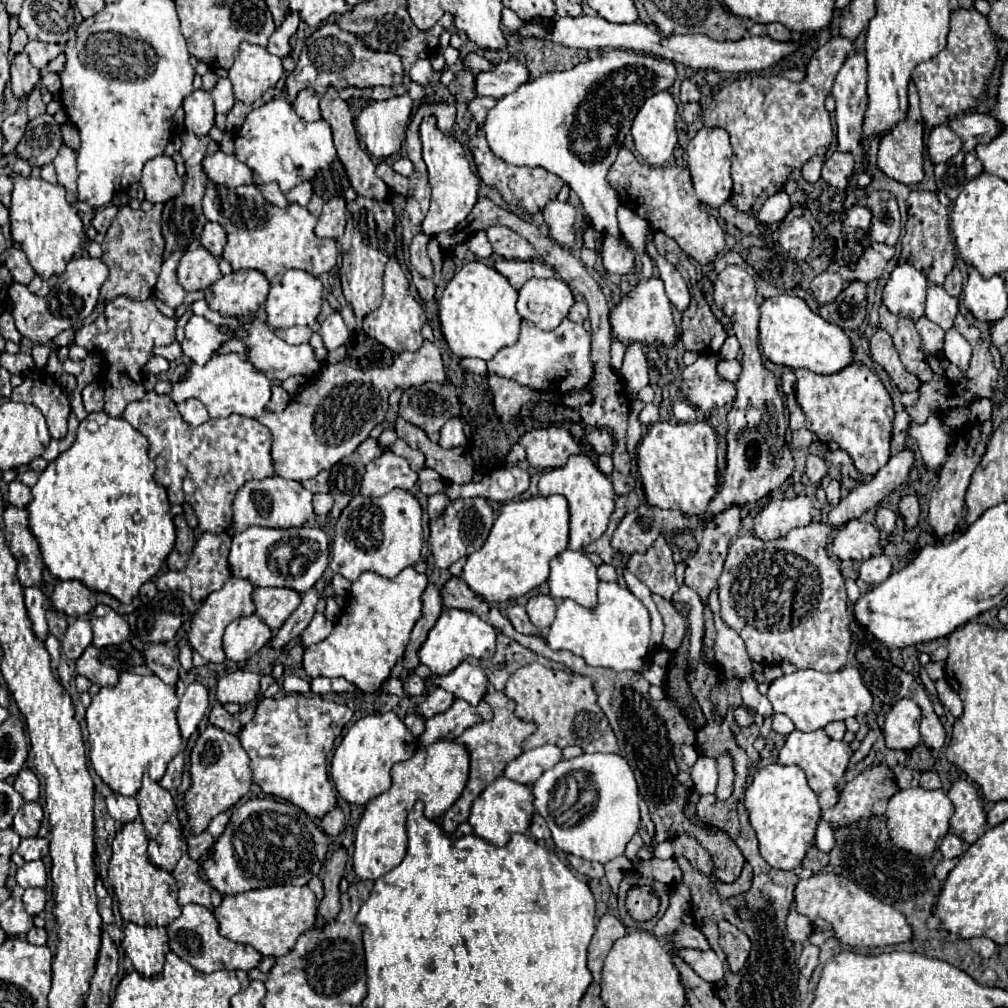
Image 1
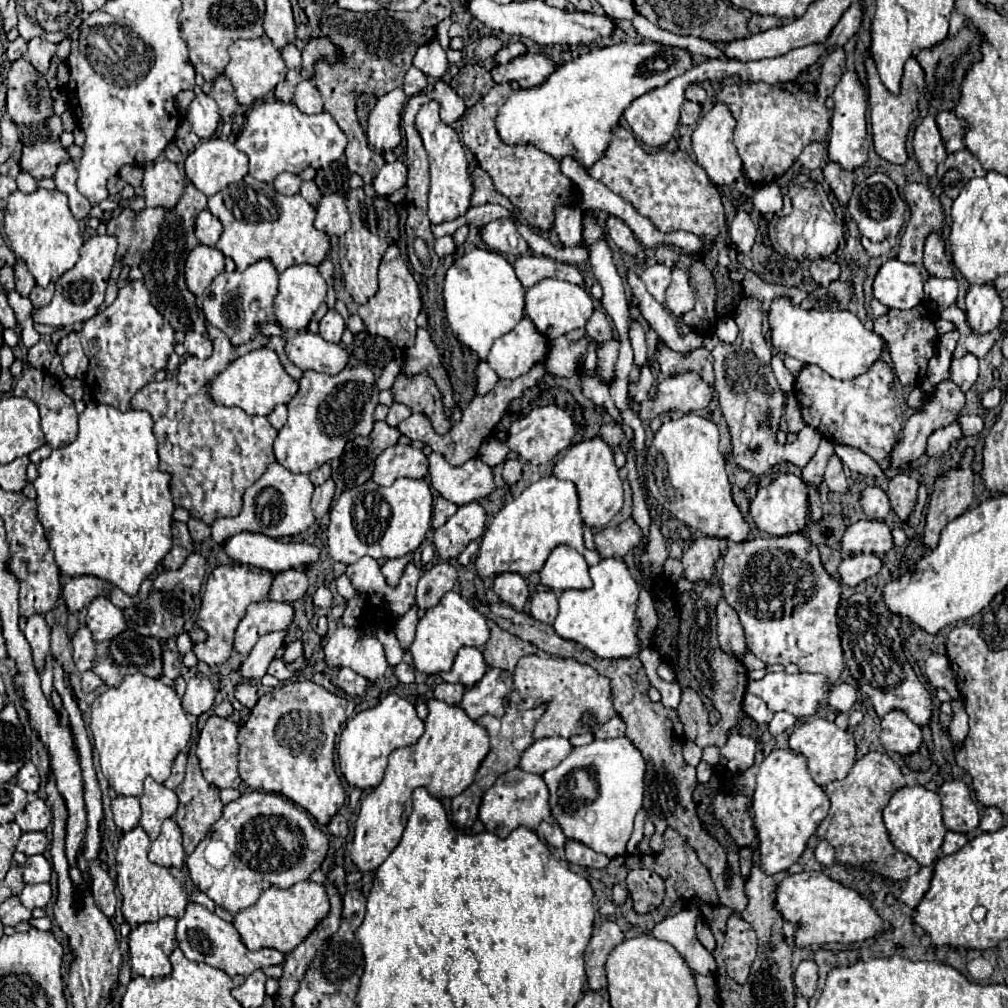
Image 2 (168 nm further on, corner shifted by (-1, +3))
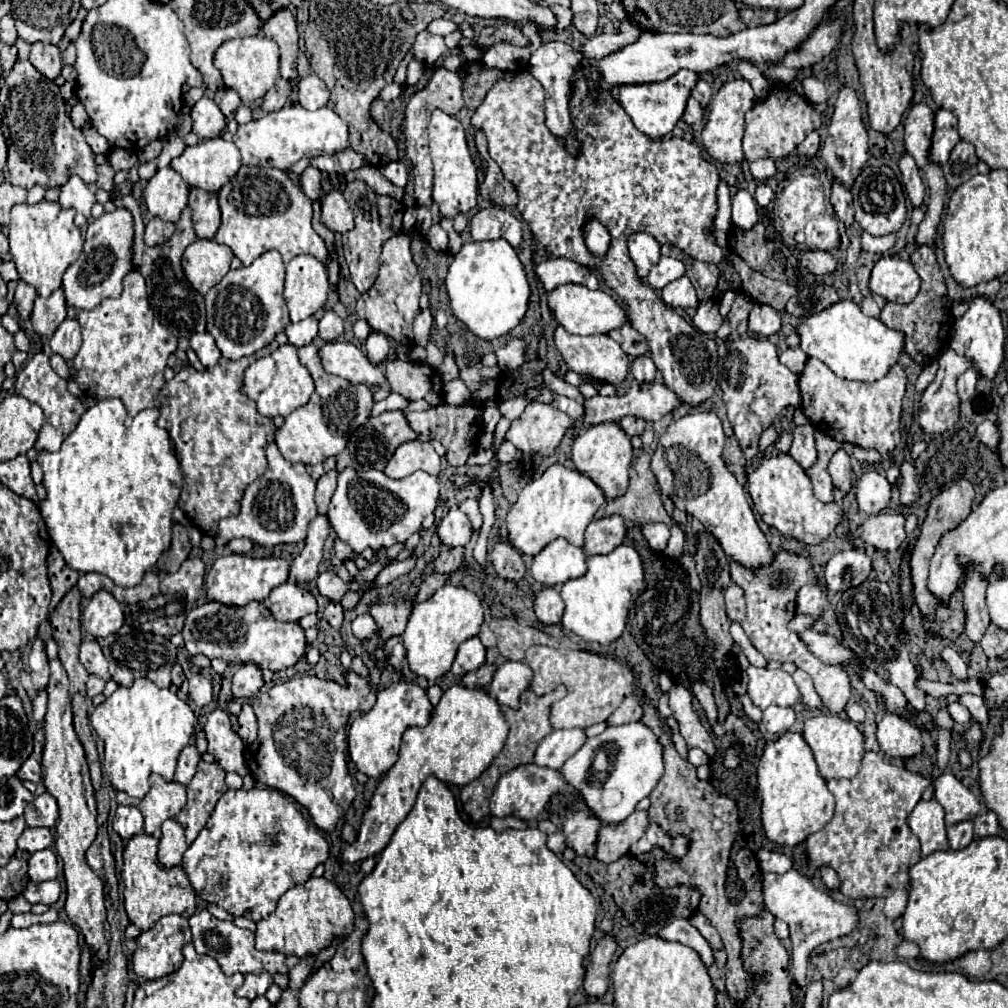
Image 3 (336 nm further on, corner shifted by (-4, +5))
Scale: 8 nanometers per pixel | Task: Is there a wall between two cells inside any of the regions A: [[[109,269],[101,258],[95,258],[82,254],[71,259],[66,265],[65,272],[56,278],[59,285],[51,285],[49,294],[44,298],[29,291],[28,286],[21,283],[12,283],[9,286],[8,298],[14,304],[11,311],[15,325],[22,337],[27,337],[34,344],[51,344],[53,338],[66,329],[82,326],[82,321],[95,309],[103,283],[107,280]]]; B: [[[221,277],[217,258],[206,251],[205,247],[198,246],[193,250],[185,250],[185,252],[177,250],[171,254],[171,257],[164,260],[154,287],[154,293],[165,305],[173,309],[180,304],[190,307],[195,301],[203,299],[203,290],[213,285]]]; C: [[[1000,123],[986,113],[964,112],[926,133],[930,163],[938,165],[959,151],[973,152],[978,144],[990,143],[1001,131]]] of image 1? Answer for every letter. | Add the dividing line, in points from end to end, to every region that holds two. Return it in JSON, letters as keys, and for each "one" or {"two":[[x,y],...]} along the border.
{"A":"one","B":{"two":[[183,252],[176,268],[178,283],[185,290],[202,291]]},"C":{"two":[[948,122],[949,129],[960,140],[960,148],[962,150]]}}

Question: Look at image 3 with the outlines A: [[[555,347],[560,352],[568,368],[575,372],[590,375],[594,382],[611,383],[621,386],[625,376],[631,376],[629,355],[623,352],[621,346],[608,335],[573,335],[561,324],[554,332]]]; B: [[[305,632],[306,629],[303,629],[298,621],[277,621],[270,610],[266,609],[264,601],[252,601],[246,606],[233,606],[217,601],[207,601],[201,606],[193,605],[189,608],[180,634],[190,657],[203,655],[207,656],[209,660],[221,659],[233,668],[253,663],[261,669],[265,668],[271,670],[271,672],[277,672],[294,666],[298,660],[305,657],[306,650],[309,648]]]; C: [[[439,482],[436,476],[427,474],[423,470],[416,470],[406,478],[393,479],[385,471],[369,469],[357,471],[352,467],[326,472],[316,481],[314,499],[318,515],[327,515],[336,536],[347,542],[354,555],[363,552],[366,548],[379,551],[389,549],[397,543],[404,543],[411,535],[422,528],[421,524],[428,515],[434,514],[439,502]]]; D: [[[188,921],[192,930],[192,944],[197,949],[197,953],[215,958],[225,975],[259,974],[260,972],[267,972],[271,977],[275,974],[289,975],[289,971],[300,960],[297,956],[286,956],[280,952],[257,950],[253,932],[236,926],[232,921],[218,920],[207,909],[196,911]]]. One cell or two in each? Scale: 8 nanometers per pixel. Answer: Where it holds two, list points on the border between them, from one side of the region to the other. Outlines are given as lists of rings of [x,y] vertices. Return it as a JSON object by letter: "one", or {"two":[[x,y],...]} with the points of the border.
{"A":"one","B":"one","C":{"two":[[338,471],[334,492],[330,497],[326,514]]},"D":"one"}

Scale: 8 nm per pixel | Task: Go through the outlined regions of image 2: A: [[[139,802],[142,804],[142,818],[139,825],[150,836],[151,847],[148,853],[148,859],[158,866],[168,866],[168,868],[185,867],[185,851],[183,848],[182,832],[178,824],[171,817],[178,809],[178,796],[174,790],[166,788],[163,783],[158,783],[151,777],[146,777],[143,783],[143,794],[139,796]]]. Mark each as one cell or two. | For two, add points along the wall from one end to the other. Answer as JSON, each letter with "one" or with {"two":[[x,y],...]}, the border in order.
{"A":{"two":[[170,817],[161,824],[159,833],[151,841]]}}

